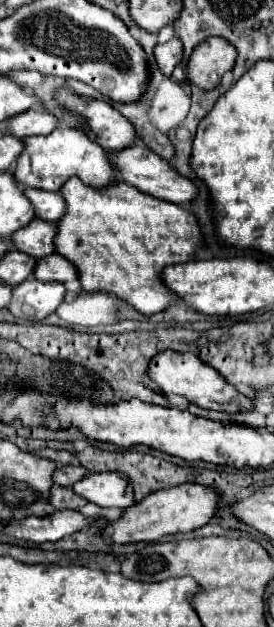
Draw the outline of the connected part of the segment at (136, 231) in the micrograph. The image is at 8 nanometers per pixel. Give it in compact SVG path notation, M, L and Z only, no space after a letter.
M70 177L60 195L66 201L66 213L56 223L54 249L76 267L84 293L110 293L142 315L158 313L176 301L160 283L158 273L166 265L194 259L202 233L190 211L150 197L124 181L108 187L90 187L78 177Z

